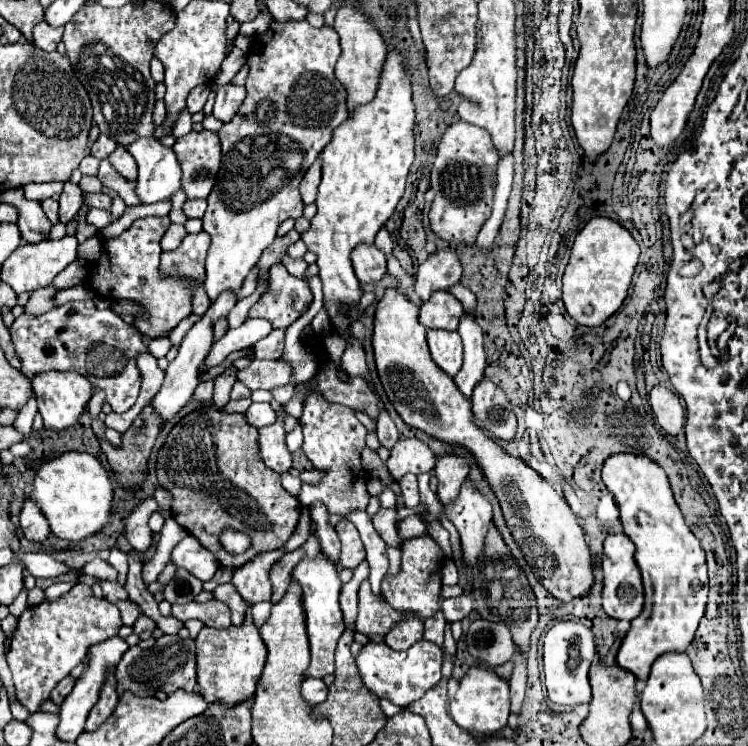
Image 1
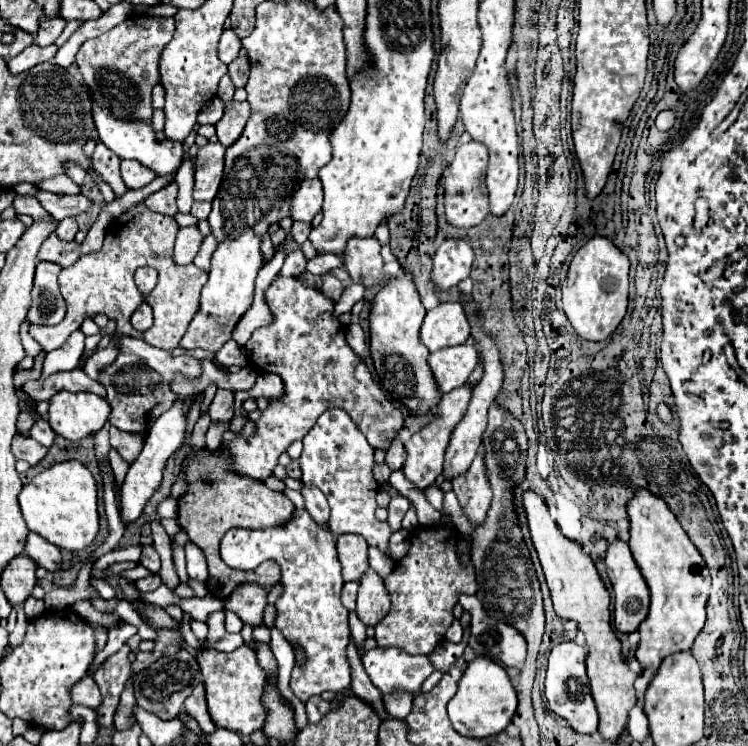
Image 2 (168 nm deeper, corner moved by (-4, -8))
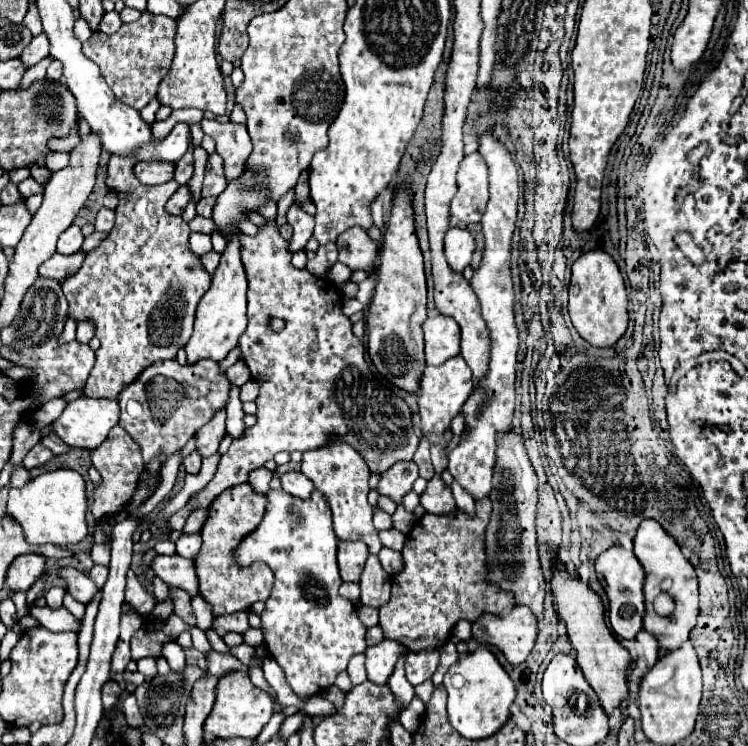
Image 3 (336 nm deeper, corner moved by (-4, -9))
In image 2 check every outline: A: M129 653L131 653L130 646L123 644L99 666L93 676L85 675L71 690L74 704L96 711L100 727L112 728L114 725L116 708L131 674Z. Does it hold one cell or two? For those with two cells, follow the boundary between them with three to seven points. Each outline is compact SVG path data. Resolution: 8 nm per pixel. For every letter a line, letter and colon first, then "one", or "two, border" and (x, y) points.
A: two, border (92, 676), (101, 697), (101, 701), (95, 710)

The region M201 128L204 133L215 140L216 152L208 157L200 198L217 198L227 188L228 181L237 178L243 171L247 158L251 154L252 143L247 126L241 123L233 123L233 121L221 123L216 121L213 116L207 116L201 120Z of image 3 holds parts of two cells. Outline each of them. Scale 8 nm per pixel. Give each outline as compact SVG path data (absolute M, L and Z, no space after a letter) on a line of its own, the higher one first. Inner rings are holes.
M207 116L201 120L201 128L215 140L216 152L224 162L227 181L237 178L243 171L252 150L247 126L233 121L221 123L213 116Z
M218 152L209 155L205 166L200 198L215 197L227 188L227 176L224 172L224 162Z

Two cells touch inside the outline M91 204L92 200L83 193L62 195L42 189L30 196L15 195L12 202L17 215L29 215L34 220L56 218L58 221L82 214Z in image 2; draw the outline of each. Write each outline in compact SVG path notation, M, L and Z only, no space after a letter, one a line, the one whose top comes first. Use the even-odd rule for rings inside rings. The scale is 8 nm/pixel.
M38 189L34 198L39 201L39 204L43 205L43 208L47 209L52 218L56 218L58 221L76 217L88 210L92 204L92 200L89 200L83 193L62 195Z
M15 195L12 206L17 215L29 215L32 216L32 219L34 220L52 219L52 216L49 214L49 212L47 212L47 209L43 208L43 205L39 204L39 201L34 198L34 195Z

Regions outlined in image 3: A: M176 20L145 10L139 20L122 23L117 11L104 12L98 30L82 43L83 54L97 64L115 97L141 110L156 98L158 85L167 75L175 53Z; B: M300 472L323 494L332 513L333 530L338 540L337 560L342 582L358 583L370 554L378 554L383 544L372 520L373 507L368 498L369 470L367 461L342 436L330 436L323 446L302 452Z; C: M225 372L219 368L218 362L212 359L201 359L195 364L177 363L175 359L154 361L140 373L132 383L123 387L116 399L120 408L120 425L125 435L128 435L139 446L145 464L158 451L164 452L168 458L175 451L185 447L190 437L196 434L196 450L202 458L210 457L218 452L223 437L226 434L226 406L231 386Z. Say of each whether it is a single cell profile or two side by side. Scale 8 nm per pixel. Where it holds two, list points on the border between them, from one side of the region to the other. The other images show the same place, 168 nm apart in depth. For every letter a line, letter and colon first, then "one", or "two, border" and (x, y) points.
A: two, border (122, 23), (111, 34), (97, 30)
B: two, border (338, 540), (362, 540), (370, 553)
C: two, border (225, 408), (219, 408), (196, 433)

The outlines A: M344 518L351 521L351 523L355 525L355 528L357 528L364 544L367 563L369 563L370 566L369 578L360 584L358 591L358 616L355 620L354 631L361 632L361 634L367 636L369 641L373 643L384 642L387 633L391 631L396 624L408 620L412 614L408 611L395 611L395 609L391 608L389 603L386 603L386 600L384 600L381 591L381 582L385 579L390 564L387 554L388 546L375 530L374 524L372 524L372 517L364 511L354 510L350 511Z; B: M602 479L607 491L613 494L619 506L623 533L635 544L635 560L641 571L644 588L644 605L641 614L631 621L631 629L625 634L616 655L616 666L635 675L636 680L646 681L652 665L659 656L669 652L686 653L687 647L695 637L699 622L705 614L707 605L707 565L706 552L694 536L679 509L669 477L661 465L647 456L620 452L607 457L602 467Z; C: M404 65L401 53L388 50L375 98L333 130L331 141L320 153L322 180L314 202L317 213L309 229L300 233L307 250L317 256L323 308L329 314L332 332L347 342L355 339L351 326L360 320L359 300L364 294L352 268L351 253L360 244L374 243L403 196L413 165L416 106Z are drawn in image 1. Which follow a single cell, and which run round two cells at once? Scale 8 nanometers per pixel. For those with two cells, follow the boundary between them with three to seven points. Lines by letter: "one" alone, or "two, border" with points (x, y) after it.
A: two, border (368, 580), (371, 592), (385, 602)
B: one
C: one

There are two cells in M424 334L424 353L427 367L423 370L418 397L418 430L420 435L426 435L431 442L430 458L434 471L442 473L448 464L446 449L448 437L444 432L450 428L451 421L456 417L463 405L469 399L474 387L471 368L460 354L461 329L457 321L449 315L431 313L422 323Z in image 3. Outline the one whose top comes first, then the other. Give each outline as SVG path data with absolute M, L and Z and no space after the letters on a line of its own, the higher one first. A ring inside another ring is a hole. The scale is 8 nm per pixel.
M431 313L422 323L424 353L428 366L438 366L460 355L461 329L449 315Z
M461 354L447 359L441 365L427 366L423 370L419 390L416 393L419 404L417 416L420 429L418 431L420 435L426 435L431 442L431 464L437 473L442 473L448 464L448 454L445 448L449 440L444 436L444 432L450 428L452 419L462 410L474 389L471 368Z

